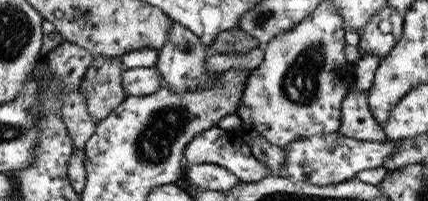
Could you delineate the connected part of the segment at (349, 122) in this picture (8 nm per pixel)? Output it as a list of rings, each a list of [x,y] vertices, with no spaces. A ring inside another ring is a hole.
[[[350,90],[342,101],[343,123],[338,133],[358,141],[378,141],[386,143],[387,134],[384,128],[376,122],[371,106],[368,105],[368,91]]]

